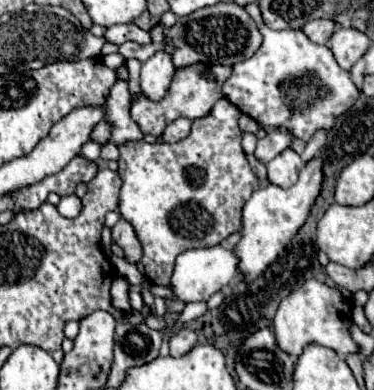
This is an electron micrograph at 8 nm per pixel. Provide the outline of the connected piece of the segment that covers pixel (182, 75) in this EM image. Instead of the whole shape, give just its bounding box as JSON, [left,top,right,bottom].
[131,63,231,137]

